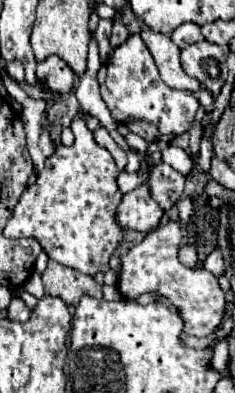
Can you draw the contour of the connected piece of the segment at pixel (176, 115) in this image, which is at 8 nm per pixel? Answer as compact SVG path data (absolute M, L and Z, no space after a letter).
M132 33L120 47L116 47L106 67L108 67L108 77L102 83L100 93L112 117L118 123L144 119L148 123L154 123L162 135L168 135L168 133L182 135L192 127L194 115L198 111L198 101L188 91L172 89L160 79L154 59L146 43L142 41L140 33Z

